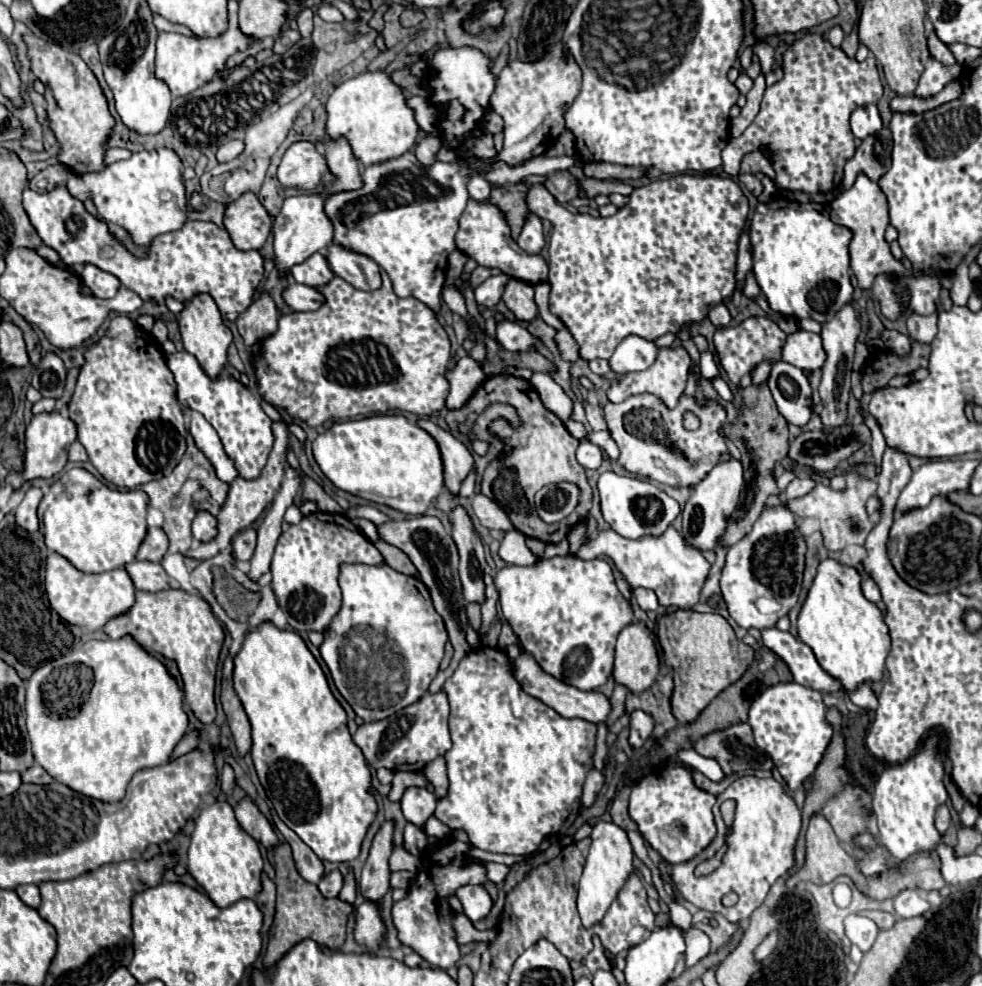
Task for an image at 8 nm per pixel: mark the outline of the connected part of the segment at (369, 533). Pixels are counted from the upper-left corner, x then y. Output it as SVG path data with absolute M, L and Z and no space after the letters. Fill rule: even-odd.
M355 518L355 520L351 520L361 532L363 532L363 536L367 536L371 542L377 542L379 540L379 536L377 536L377 528L375 528L375 524L373 522L369 522L369 520L361 520L361 518Z

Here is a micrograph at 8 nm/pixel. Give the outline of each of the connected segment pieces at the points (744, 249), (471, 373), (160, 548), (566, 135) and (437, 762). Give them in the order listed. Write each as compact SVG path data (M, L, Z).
M743 230L741 238L739 238L739 256L737 256L737 282L739 282L739 288L743 288L745 274L751 270L751 266L753 266L753 262L751 262L751 244L749 244L747 232Z
M465 356L457 362L455 368L445 372L445 378L451 384L451 390L445 402L447 408L461 408L471 398L475 388L485 380L485 374L471 356Z
M149 528L147 536L137 552L137 560L149 560L149 562L159 562L169 548L167 534L161 528Z
M565 130L559 138L557 138L557 144L555 144L555 150L553 152L547 152L547 154L553 154L553 156L557 156L557 154L573 154L575 152L575 138L573 138L573 134L569 132L569 130Z
M443 756L435 758L433 762L429 762L425 766L423 772L429 778L429 782L435 786L435 796L439 800L443 800L447 796L447 790L449 790L449 780L447 780L447 770L445 770L445 758Z

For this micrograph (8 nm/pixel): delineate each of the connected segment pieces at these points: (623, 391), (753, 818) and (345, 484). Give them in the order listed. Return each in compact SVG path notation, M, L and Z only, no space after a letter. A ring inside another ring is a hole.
M683 346L659 348L659 356L657 356L657 360L655 360L655 364L651 368L647 368L643 372L629 372L623 378L611 382L611 386L607 390L607 398L609 398L609 402L623 402L625 398L629 398L633 394L649 392L649 394L657 396L667 408L675 408L679 404L679 398L685 392L685 386L687 386L689 364L691 364L691 358L689 358L689 354L687 354L687 350Z
M743 776L743 778L737 778L721 796L717 796L717 804L713 806L713 816L715 824L717 824L715 840L693 860L671 866L671 880L673 880L675 888L683 894L683 898L693 902L697 908L715 912L715 914L723 914L731 922L741 922L743 918L749 918L755 908L761 906L771 884L795 864L793 848L795 848L795 840L801 830L801 812L799 812L795 800L785 792L785 788L775 778ZM725 800L735 800L735 804L737 804L733 832L731 832L731 844L717 870L713 870L707 876L695 878L693 868L699 862L711 858L715 854L715 850L719 850L721 844L725 842L727 828L719 814L719 806ZM727 892L735 892L739 896L739 902L731 908L725 908L721 904L721 898Z
M399 414L335 422L315 438L313 456L339 490L413 516L425 514L445 488L437 442Z

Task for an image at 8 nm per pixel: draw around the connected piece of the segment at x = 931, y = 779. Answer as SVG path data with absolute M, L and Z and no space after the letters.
M927 736L919 754L903 764L887 768L875 782L873 812L879 822L881 842L897 860L905 860L915 852L933 850L941 838L933 826L933 816L937 806L947 800L947 790L943 786L943 766L937 748L939 736Z

